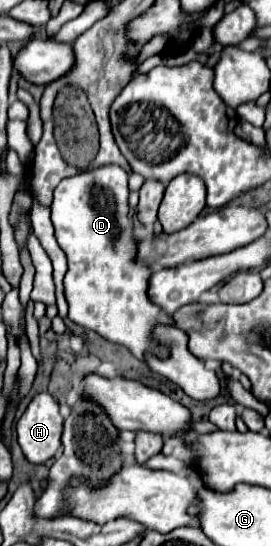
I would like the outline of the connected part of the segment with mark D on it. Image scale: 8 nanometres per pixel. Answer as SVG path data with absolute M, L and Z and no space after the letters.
M102 165L98 169L76 173L74 177L62 179L62 183L54 189L52 201L52 225L56 231L56 241L60 249L68 257L68 273L64 277L64 295L70 307L70 319L90 331L96 331L104 339L126 347L136 359L146 363L146 355L154 355L158 359L170 357L170 347L160 343L154 337L156 325L174 325L174 319L158 305L152 305L146 295L146 287L150 281L150 265L142 265L138 257L134 257L134 235L130 223L130 207L128 207L128 173L120 165Z

